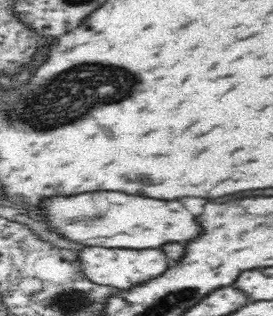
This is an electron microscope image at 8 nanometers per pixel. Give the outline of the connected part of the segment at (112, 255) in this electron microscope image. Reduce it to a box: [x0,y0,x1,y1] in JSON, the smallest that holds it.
[79,247,169,290]

